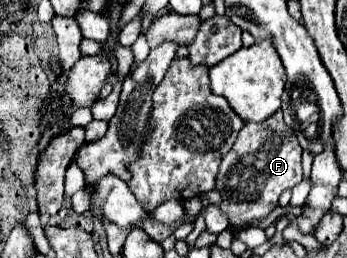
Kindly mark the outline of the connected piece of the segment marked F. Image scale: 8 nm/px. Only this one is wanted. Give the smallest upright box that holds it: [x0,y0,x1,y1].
[215,111,303,225]

